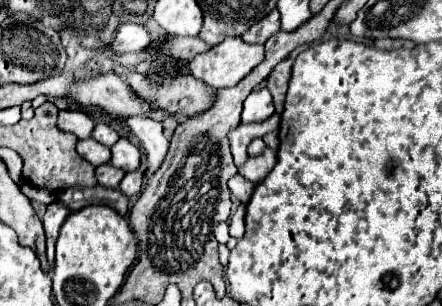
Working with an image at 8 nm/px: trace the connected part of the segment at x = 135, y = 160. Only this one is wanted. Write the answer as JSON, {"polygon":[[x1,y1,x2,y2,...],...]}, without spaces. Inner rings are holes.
{"polygon":[[125,137,117,141,115,147,111,147,111,161,113,167,119,167,123,171,135,171,141,163,141,151]]}

